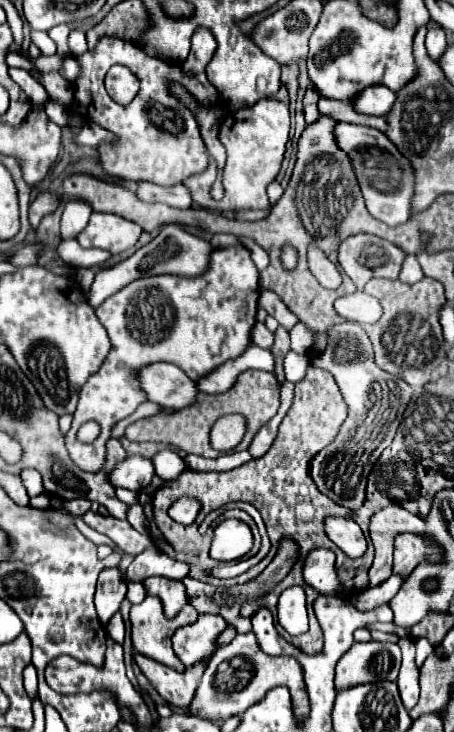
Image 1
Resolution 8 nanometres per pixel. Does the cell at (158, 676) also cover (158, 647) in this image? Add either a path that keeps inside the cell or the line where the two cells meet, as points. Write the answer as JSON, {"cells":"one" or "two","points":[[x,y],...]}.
{"cells":"two","points":[[136,652],[145,657],[150,657],[153,661],[169,666],[179,673],[184,673],[186,668]]}

